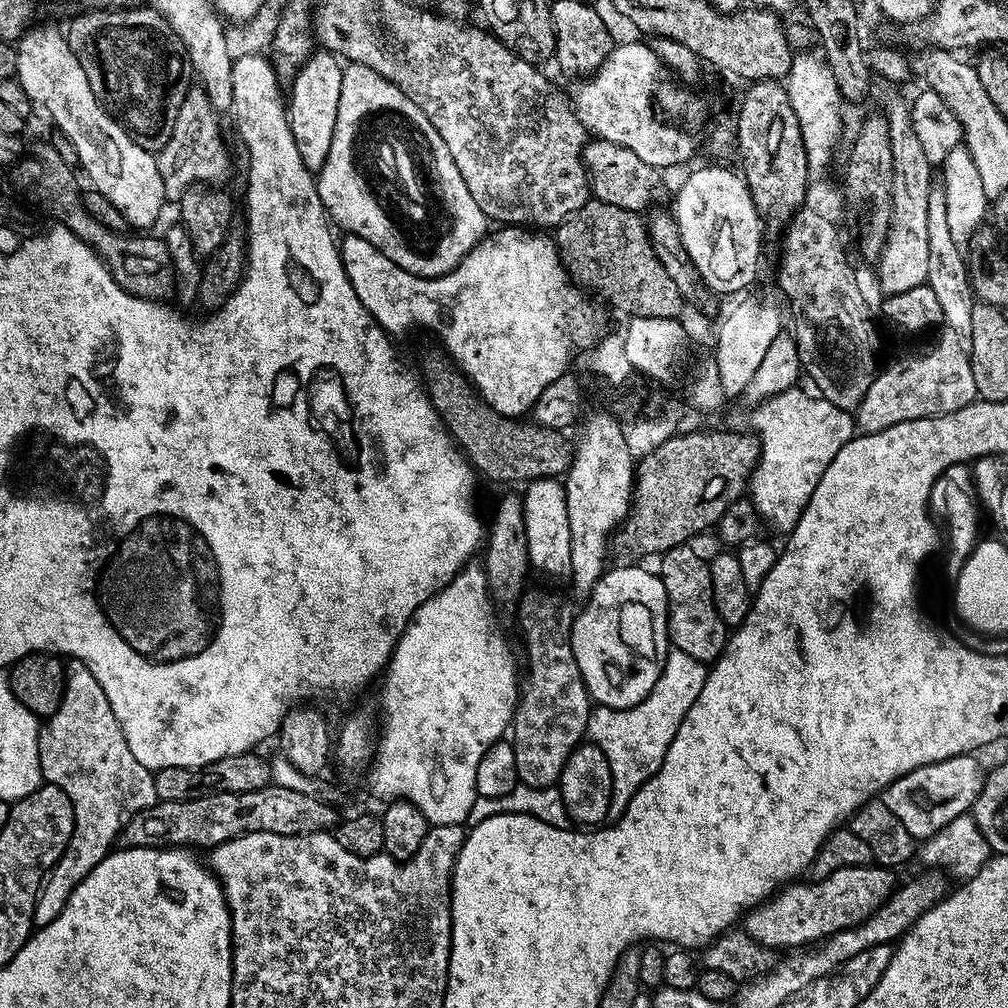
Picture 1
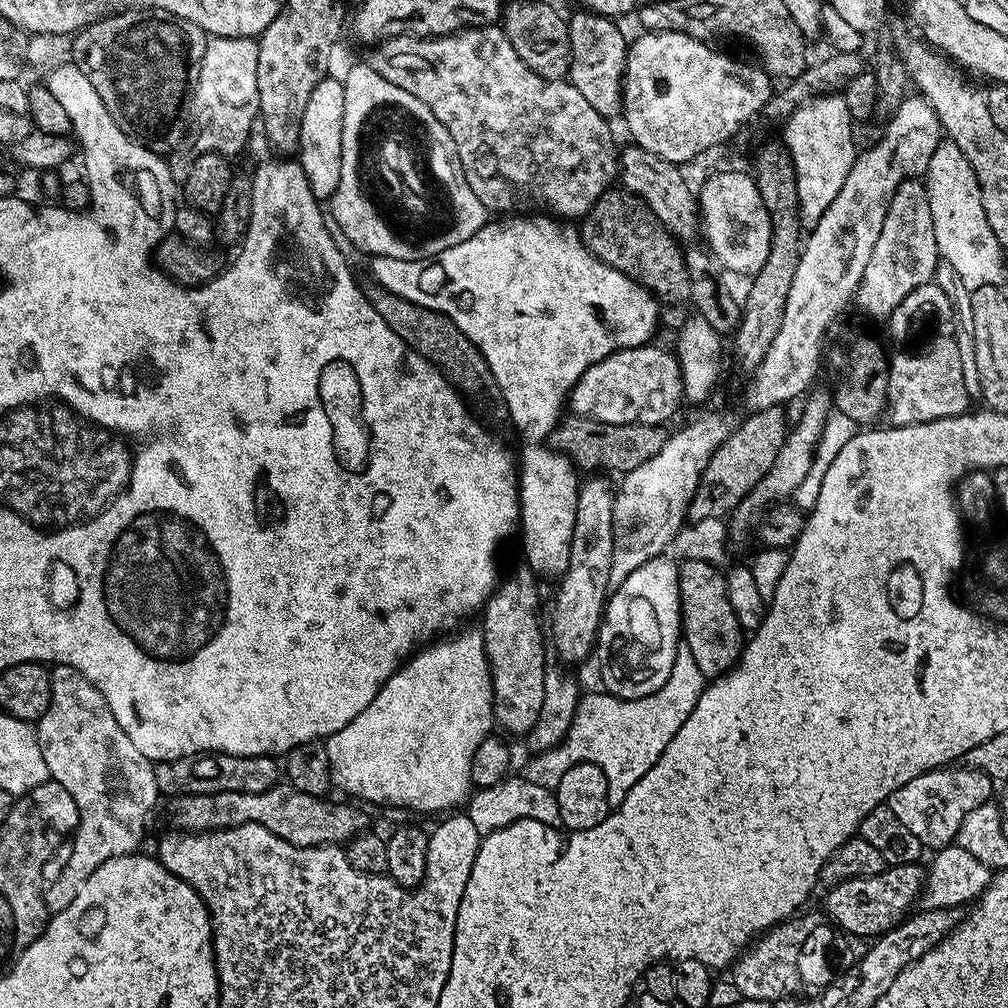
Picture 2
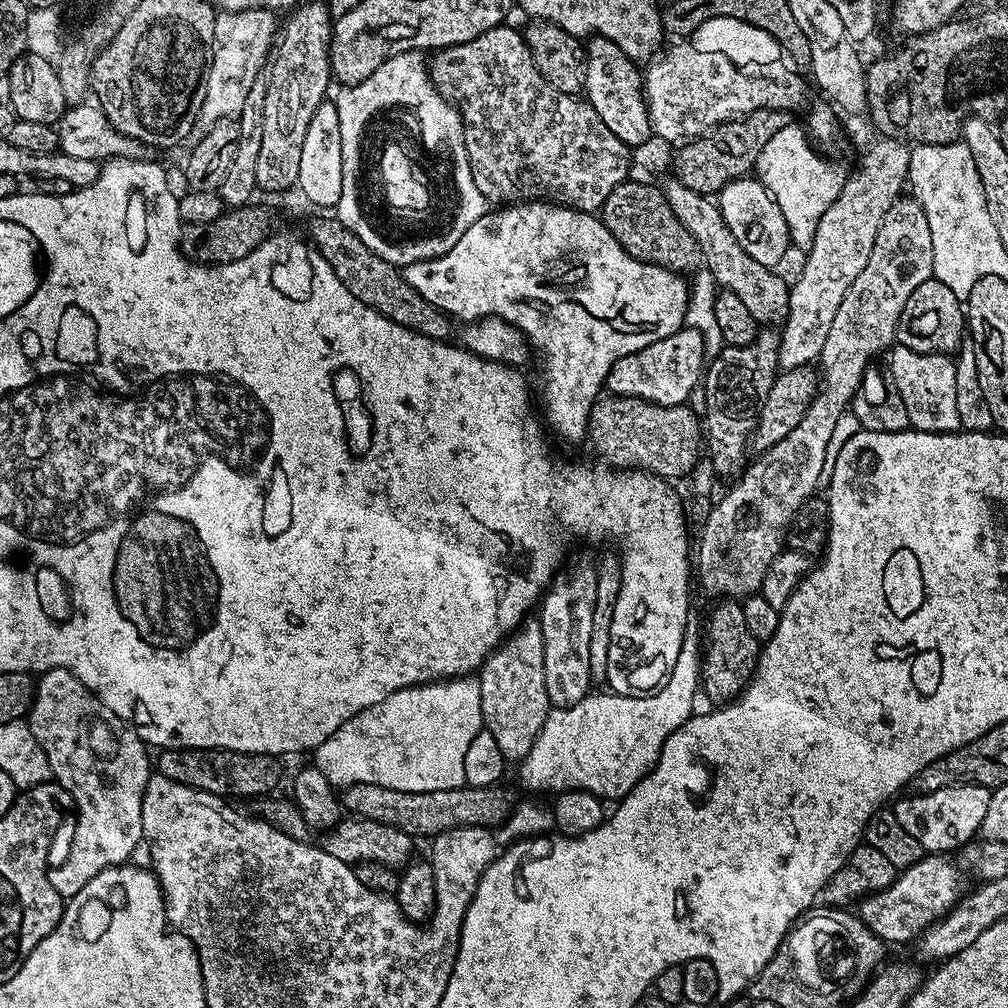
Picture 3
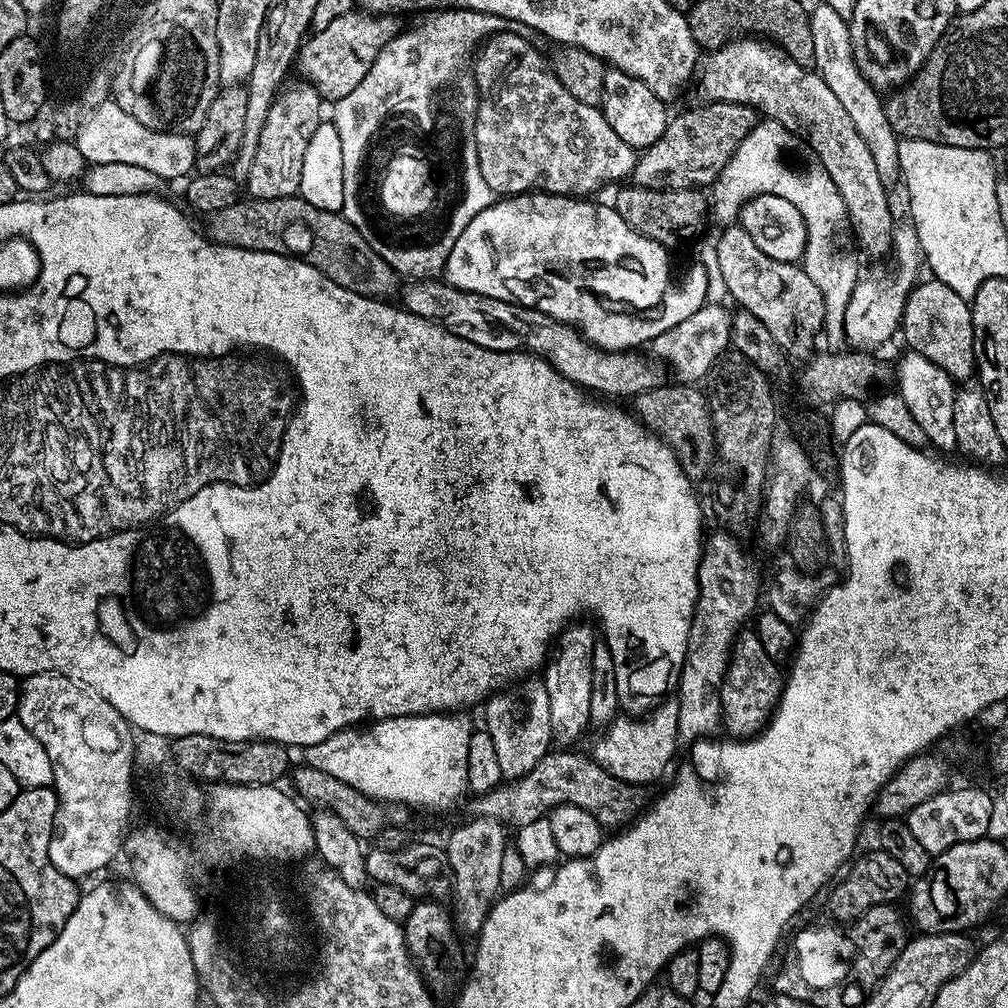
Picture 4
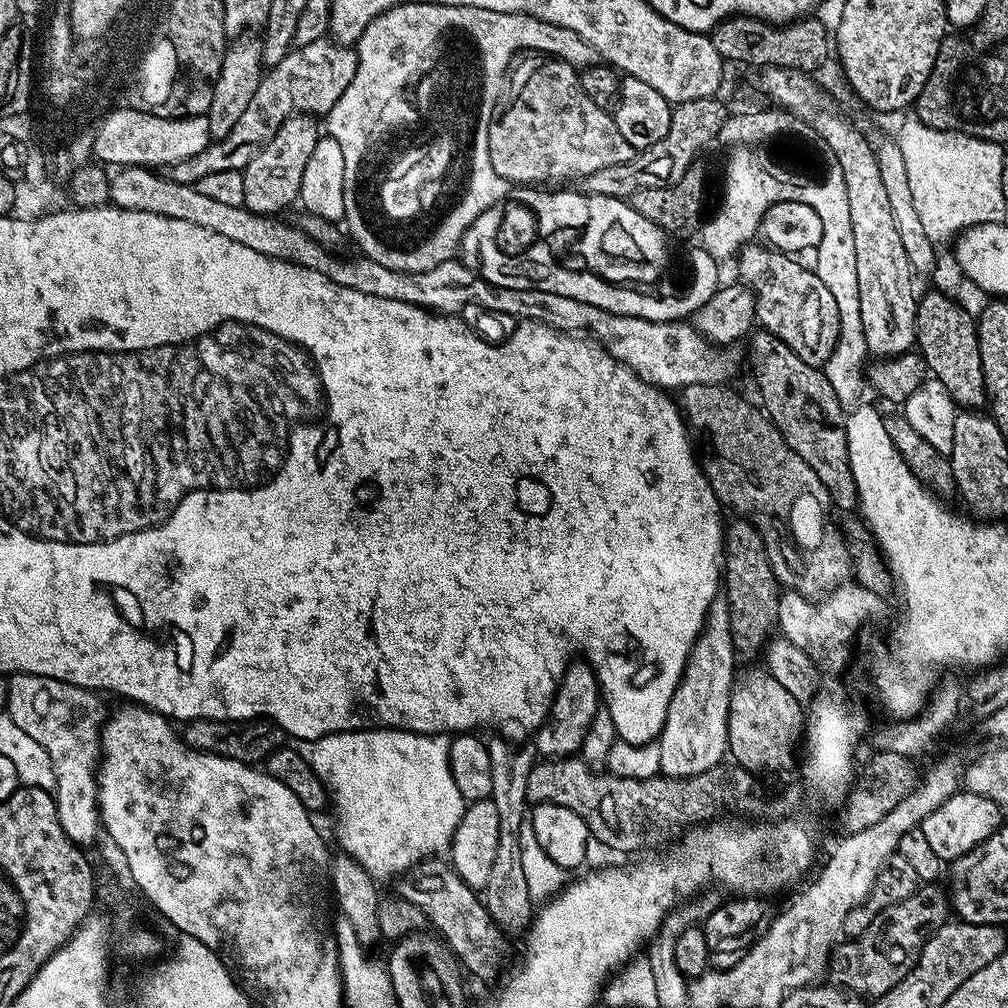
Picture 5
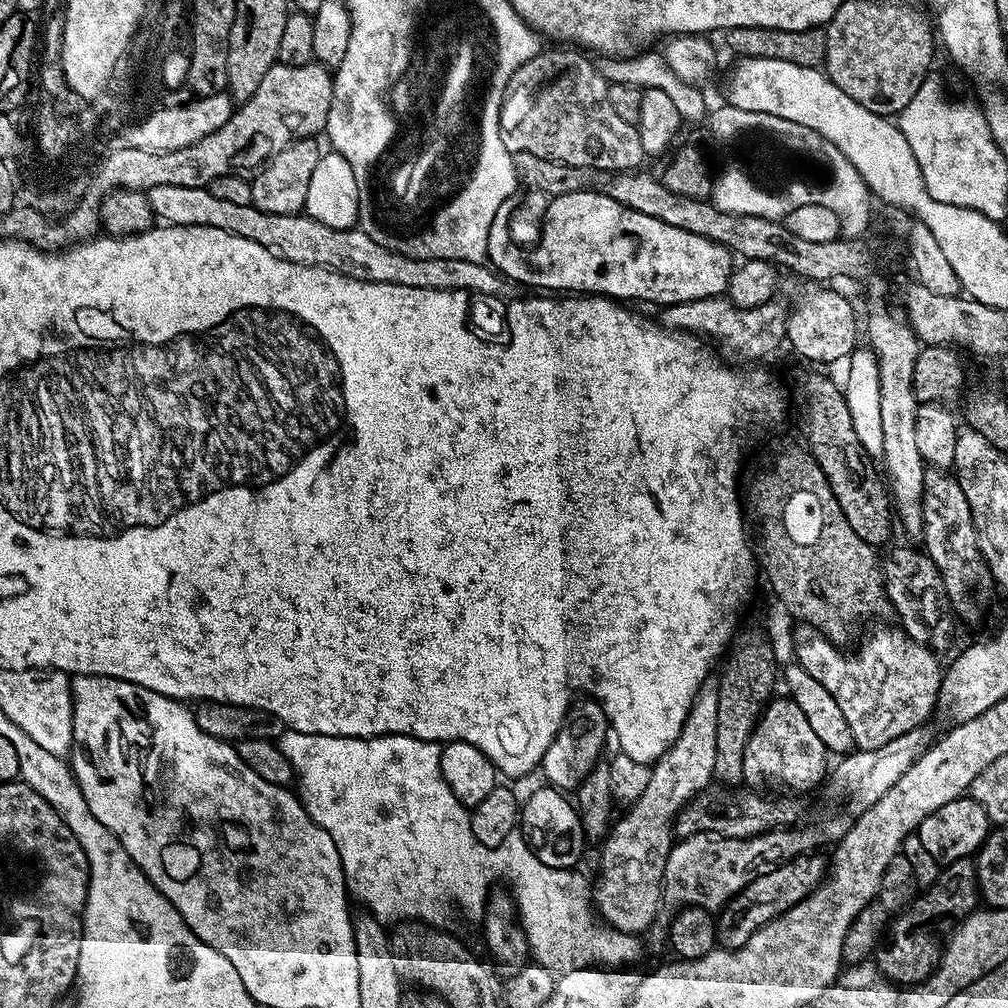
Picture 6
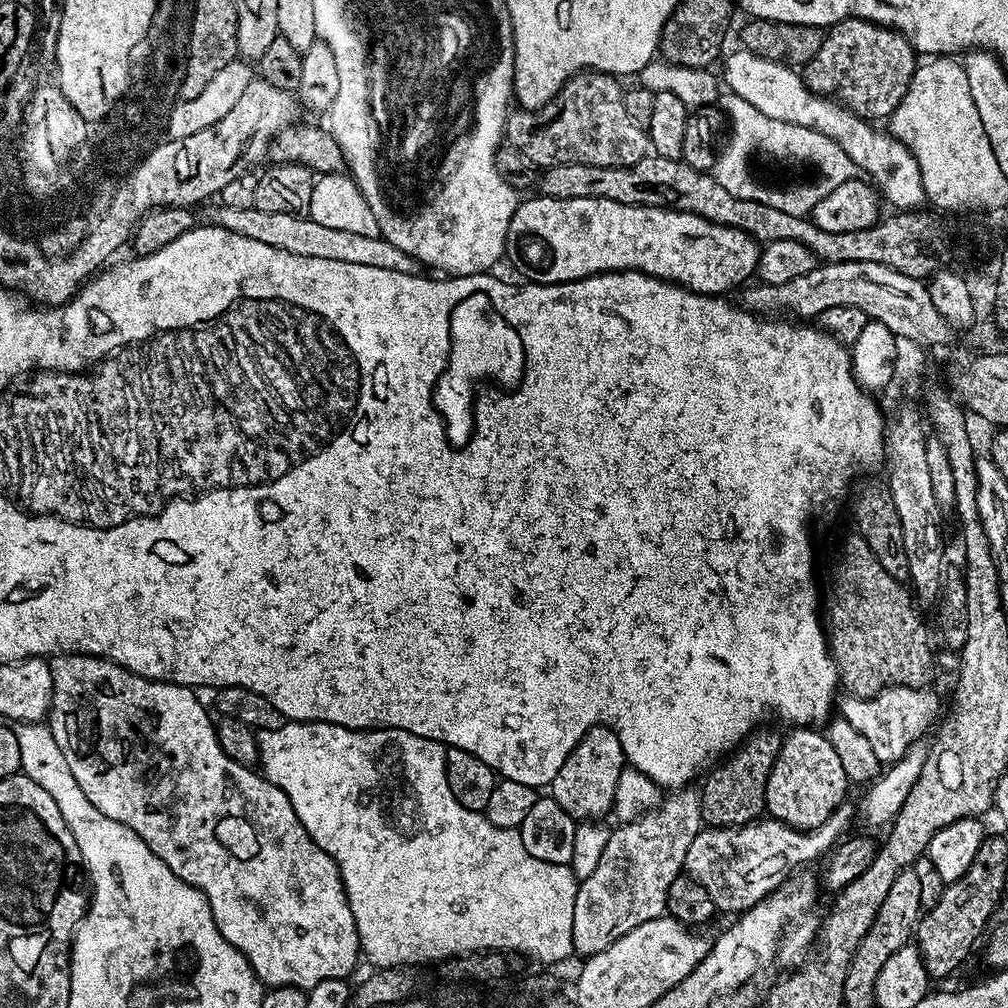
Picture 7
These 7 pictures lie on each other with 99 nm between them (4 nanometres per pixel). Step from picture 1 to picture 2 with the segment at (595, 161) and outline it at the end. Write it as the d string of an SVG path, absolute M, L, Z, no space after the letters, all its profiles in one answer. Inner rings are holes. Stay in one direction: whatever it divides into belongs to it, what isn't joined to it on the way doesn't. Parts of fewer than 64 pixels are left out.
M633 144L626 145L621 149L618 156L618 180L623 191L632 192L662 222L665 230L675 236L677 241L685 242L698 232L698 196L696 192L690 191L683 181L677 165L658 158L648 150L642 150Z

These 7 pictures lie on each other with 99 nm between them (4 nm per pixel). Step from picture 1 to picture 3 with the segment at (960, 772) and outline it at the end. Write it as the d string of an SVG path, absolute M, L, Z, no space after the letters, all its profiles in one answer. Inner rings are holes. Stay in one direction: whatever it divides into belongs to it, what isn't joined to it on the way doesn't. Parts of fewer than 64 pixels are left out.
M955 784L946 786L946 790L903 796L894 804L898 822L902 822L913 838L918 838L925 853L952 854L977 839L982 818L986 818L986 810L990 807L992 789L981 784Z

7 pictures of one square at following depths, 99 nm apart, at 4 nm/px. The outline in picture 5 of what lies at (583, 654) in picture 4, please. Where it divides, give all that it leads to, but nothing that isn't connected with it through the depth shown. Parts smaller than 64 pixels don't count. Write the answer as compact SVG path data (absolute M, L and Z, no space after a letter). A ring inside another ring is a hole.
M587 662L569 664L564 677L560 680L559 688L556 689L556 696L552 699L548 718L535 733L535 751L544 758L563 758L579 753L582 738L586 738L586 730L590 730L590 722L601 704L600 686L596 683L596 672L591 664Z

